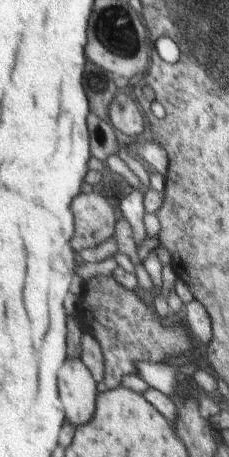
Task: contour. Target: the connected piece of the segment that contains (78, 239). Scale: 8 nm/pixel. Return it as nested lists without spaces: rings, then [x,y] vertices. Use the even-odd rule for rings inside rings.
[[[96,190],[82,193],[74,198],[73,249],[79,253],[84,248],[92,248],[108,240],[113,234],[117,211],[111,203]]]

